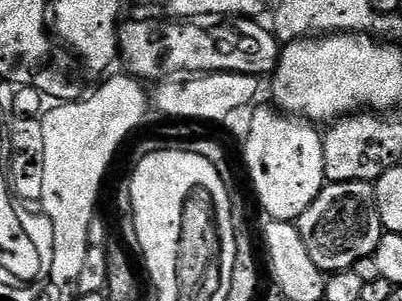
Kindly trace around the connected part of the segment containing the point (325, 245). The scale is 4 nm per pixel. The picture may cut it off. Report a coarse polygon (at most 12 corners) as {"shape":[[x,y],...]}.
{"shape":[[368,180],[326,183],[295,223],[315,266],[348,272],[383,235]]}

